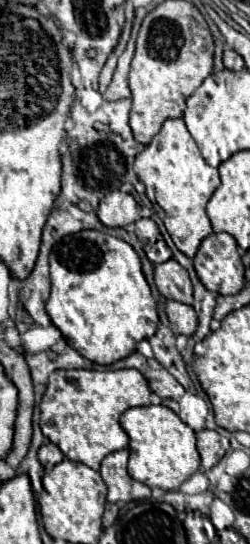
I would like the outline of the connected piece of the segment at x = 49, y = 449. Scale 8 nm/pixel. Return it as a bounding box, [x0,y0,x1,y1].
[38,443,64,471]

